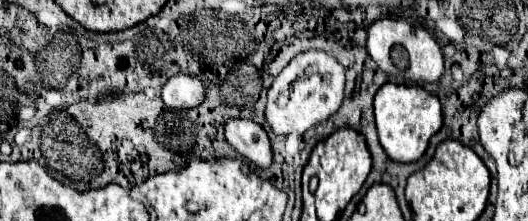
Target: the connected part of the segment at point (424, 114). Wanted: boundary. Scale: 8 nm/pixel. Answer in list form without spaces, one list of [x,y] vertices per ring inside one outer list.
[[[383,84],[375,94],[375,122],[379,132],[379,142],[387,156],[397,162],[415,162],[419,160],[431,136],[441,128],[441,102],[437,96],[429,94],[421,86],[405,86],[405,84]]]

